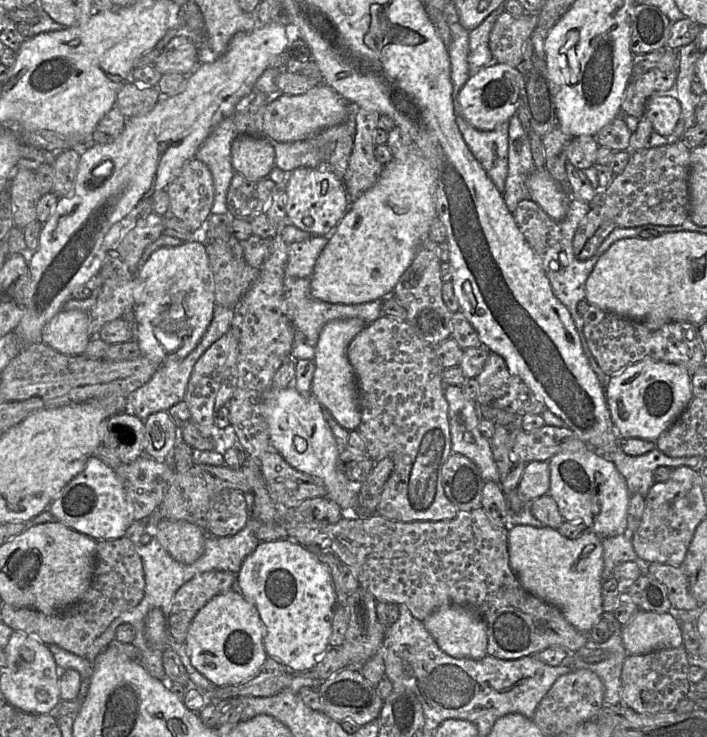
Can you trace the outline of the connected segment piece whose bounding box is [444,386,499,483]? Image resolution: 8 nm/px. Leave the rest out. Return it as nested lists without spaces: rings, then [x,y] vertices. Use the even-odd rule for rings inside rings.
[[[447,386],[444,391],[444,397],[448,403],[448,422],[452,453],[461,454],[469,458],[477,466],[485,482],[493,481],[498,483],[499,474],[493,458],[490,440],[484,438],[479,431],[481,417],[478,405],[464,395],[462,387]]]

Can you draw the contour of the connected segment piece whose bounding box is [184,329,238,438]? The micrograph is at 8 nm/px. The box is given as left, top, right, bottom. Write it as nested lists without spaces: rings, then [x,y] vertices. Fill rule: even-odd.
[[[230,329],[207,349],[194,366],[184,400],[189,408],[192,421],[206,438],[211,437],[217,411],[227,406],[237,388],[237,359],[238,341]]]

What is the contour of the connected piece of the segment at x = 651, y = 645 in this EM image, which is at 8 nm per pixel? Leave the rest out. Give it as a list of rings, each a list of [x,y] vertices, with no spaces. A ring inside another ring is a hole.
[[[638,611],[623,626],[622,641],[627,656],[683,647],[679,621],[670,613]]]

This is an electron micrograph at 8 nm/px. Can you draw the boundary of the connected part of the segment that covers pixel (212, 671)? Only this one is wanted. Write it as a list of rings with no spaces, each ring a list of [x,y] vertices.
[[[236,589],[216,595],[192,620],[186,637],[186,647],[192,666],[216,686],[240,684],[257,674],[268,655],[263,645],[265,626],[256,607]]]

